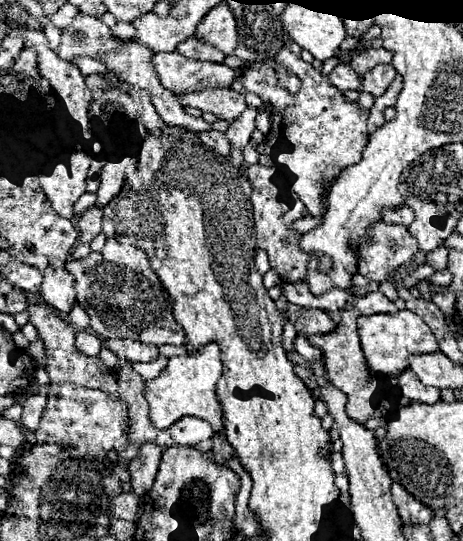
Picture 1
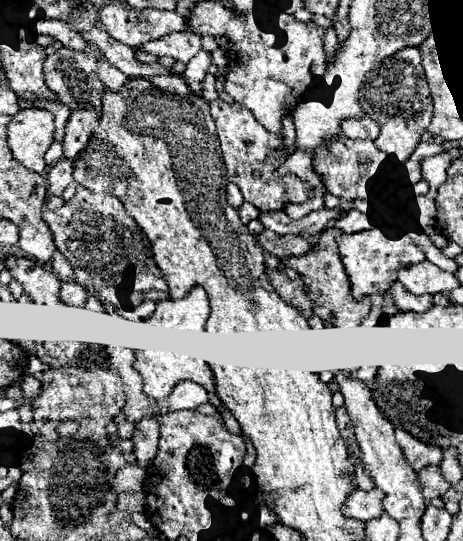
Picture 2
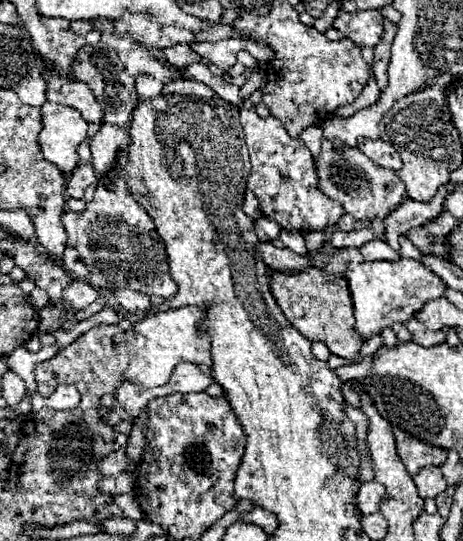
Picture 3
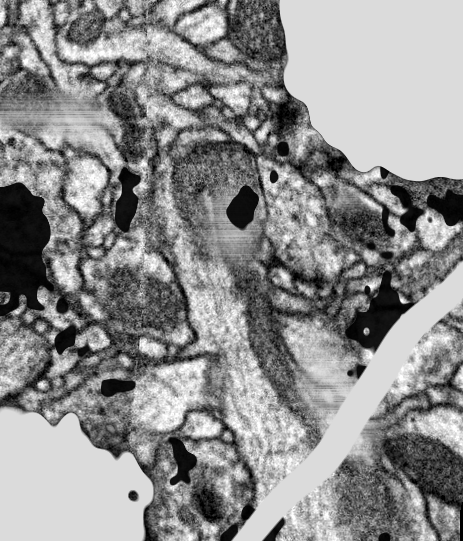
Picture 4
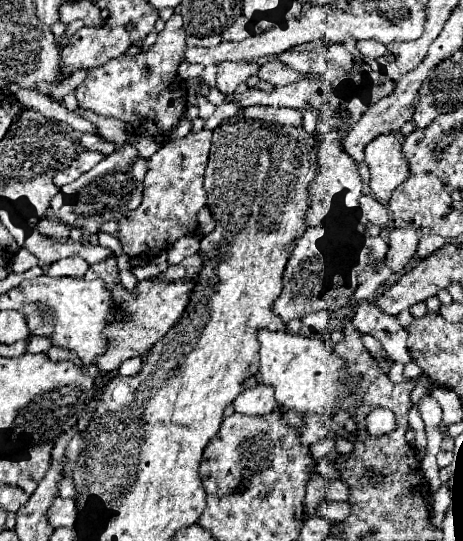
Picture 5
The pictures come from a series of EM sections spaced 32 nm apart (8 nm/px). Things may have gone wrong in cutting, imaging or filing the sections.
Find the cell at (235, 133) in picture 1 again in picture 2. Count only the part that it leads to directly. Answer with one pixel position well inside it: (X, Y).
(198, 65)

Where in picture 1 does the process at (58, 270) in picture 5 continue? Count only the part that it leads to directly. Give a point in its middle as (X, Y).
(374, 303)

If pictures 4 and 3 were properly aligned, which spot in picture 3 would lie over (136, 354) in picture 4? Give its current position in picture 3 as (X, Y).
(120, 307)

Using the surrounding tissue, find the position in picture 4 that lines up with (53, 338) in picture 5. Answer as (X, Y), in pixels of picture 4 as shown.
(426, 387)

